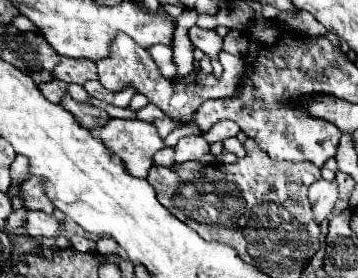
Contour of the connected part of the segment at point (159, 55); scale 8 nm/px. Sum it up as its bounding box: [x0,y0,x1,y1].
[149,43,177,77]

